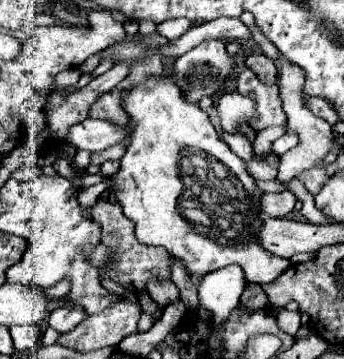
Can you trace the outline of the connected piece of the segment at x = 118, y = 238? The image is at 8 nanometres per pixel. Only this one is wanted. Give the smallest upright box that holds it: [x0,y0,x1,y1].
[90,200,171,294]

